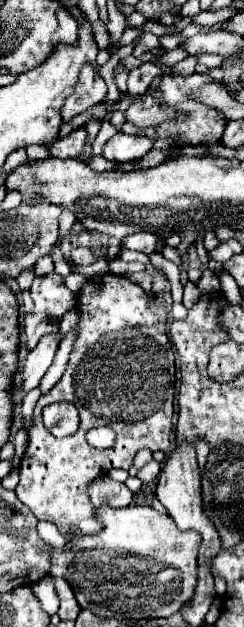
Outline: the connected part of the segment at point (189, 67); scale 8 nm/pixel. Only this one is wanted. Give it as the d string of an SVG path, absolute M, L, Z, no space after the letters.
M188 56L186 60L182 60L182 62L178 62L176 66L174 66L174 70L172 72L178 72L178 74L182 74L182 76L190 76L190 74L194 74L196 70L196 64L198 64L198 58L196 56Z

